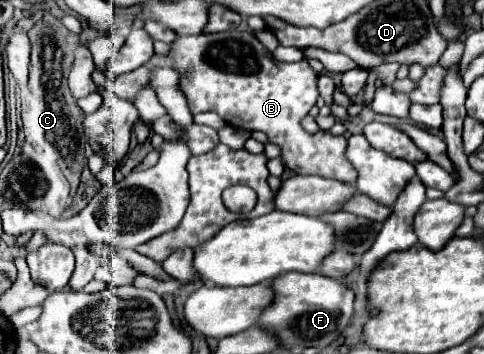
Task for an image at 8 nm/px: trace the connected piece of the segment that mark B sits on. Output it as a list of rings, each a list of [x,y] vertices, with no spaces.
[[[224,31],[224,33],[204,33],[178,37],[168,55],[154,53],[142,67],[120,75],[112,91],[130,103],[136,95],[150,87],[152,69],[174,69],[180,75],[180,91],[188,99],[190,113],[214,111],[228,125],[246,131],[264,131],[268,141],[282,149],[282,161],[288,169],[298,175],[320,175],[328,179],[338,179],[344,183],[356,183],[356,169],[348,165],[346,147],[348,139],[334,137],[329,131],[306,133],[300,125],[302,117],[308,115],[310,107],[316,103],[316,73],[306,59],[298,63],[276,63],[272,55],[262,47],[254,33],[248,31]]]

